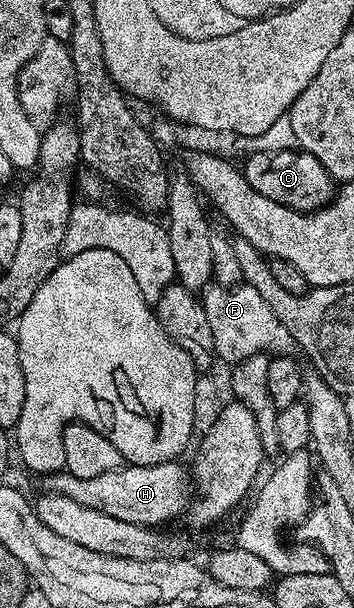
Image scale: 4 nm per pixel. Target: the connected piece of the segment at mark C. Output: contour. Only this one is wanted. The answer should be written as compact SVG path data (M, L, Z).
M299 149L271 152L260 150L257 154L247 155L243 160L242 169L250 188L254 188L254 192L262 192L262 196L269 200L274 200L274 204L282 204L291 210L320 210L332 201L338 189L330 172L322 168L320 161Z

